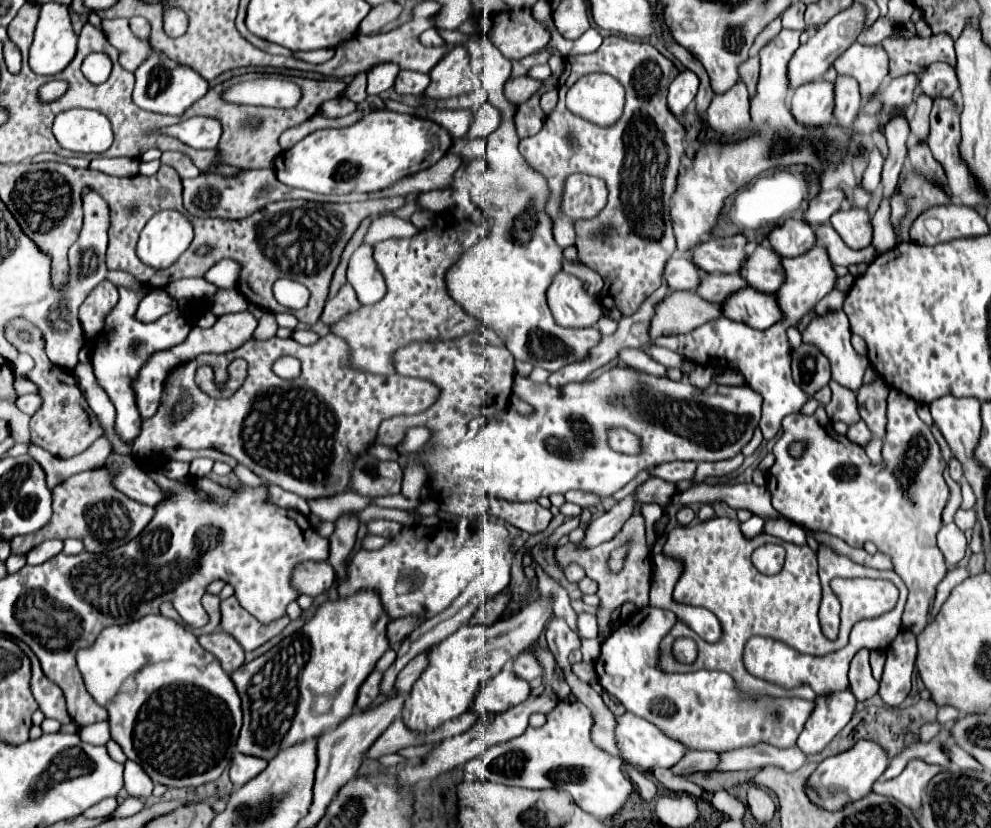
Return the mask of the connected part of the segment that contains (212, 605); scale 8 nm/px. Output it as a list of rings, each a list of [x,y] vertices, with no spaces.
[[[204,593],[202,605],[204,605],[204,609],[208,611],[208,615],[210,615],[210,621],[208,621],[208,625],[206,625],[206,627],[202,627],[202,629],[194,629],[194,631],[196,631],[196,635],[202,635],[202,633],[212,633],[212,631],[216,631],[216,629],[218,629],[218,625],[220,625],[220,619],[222,619],[222,615],[220,615],[220,597],[218,597],[218,595]]]

